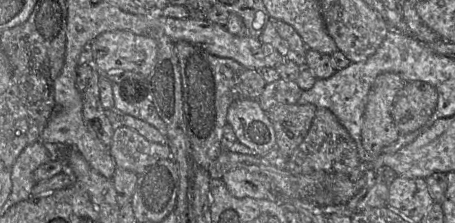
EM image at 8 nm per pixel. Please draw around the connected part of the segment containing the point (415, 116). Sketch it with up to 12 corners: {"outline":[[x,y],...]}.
{"outline":[[406,82],[391,116],[400,135],[424,126],[438,102],[436,89]]}

